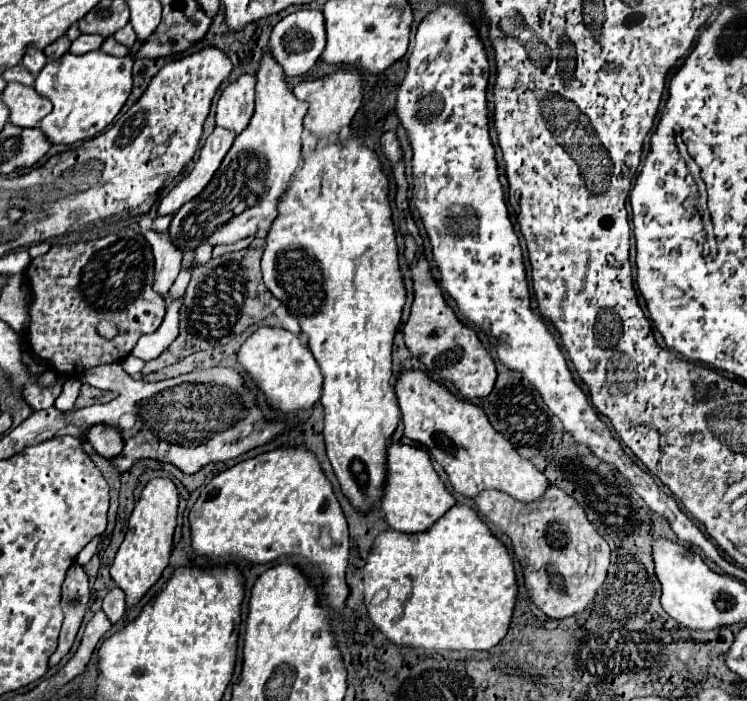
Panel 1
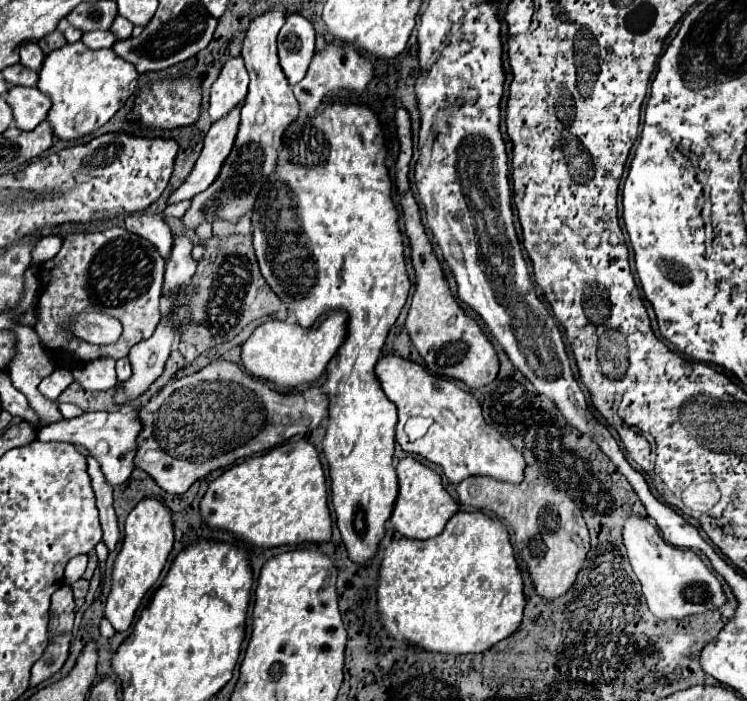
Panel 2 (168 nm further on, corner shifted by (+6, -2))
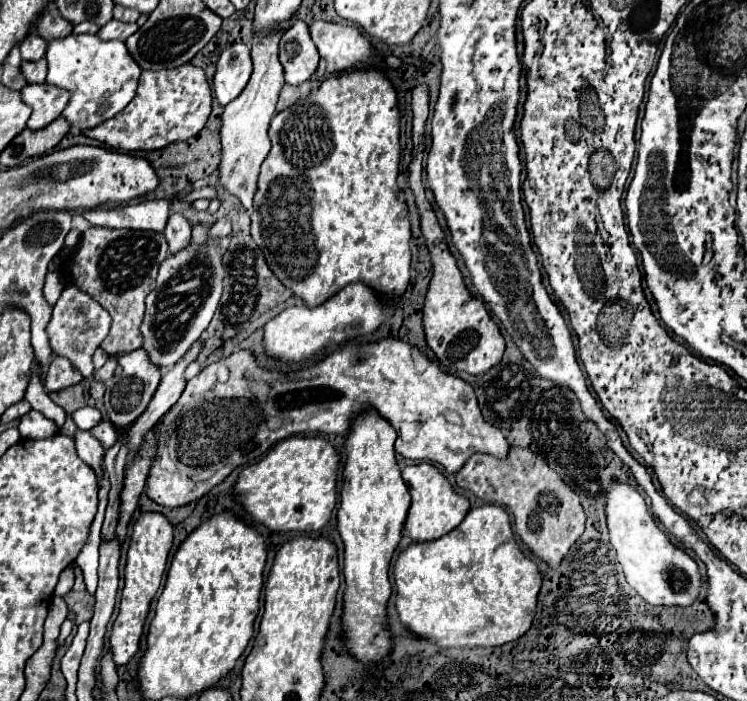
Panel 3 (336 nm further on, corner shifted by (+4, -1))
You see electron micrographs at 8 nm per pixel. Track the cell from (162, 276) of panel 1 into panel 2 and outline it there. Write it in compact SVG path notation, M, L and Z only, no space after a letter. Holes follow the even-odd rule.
M149 213L127 215L125 229L151 241L159 249L159 253L163 253L165 259L169 257L169 249L173 247L173 235L171 235L171 229L165 223L163 215L149 215Z

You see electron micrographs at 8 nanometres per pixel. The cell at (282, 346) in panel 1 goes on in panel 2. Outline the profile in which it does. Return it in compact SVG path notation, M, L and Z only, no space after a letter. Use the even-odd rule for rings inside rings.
M327 311L311 327L301 327L299 323L287 321L267 321L259 325L253 335L245 341L241 349L241 359L245 369L259 379L271 381L277 387L295 387L317 381L331 357L343 345L347 337L345 311Z

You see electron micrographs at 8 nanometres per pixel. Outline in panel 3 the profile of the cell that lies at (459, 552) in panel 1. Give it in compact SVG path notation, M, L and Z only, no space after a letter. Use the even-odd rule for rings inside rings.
M493 504L479 506L479 508L473 508L471 512L467 512L465 520L455 530L445 534L443 538L437 538L437 540L431 540L431 542L413 542L413 544L409 544L405 550L399 552L399 556L395 560L393 578L395 578L395 588L397 588L395 608L399 612L401 624L409 632L413 632L415 636L419 636L423 640L431 640L439 648L493 648L493 646L503 646L503 644L515 642L531 626L531 620L533 620L533 614L535 614L535 608L537 608L537 594L539 594L539 588L541 588L541 574L537 570L537 564L531 562L529 558L525 558L521 548L517 546L507 512L501 506L493 506Z

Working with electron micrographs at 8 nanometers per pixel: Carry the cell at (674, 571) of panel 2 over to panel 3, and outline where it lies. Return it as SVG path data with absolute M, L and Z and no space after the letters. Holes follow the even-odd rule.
M615 484L607 492L607 526L611 544L617 550L617 560L623 566L631 588L651 606L681 606L689 608L703 588L699 564L683 550L673 546L655 524L643 496L629 484Z

